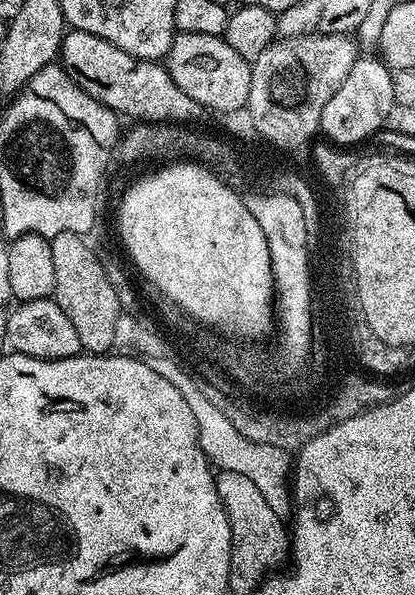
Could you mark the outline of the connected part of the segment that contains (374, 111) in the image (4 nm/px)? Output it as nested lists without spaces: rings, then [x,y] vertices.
[[[375,55],[360,56],[349,67],[349,75],[345,75],[345,83],[333,91],[333,99],[325,103],[325,111],[321,111],[319,128],[328,142],[339,147],[353,147],[358,141],[371,137],[383,125],[383,120],[390,115],[395,105],[393,95],[393,73]]]

